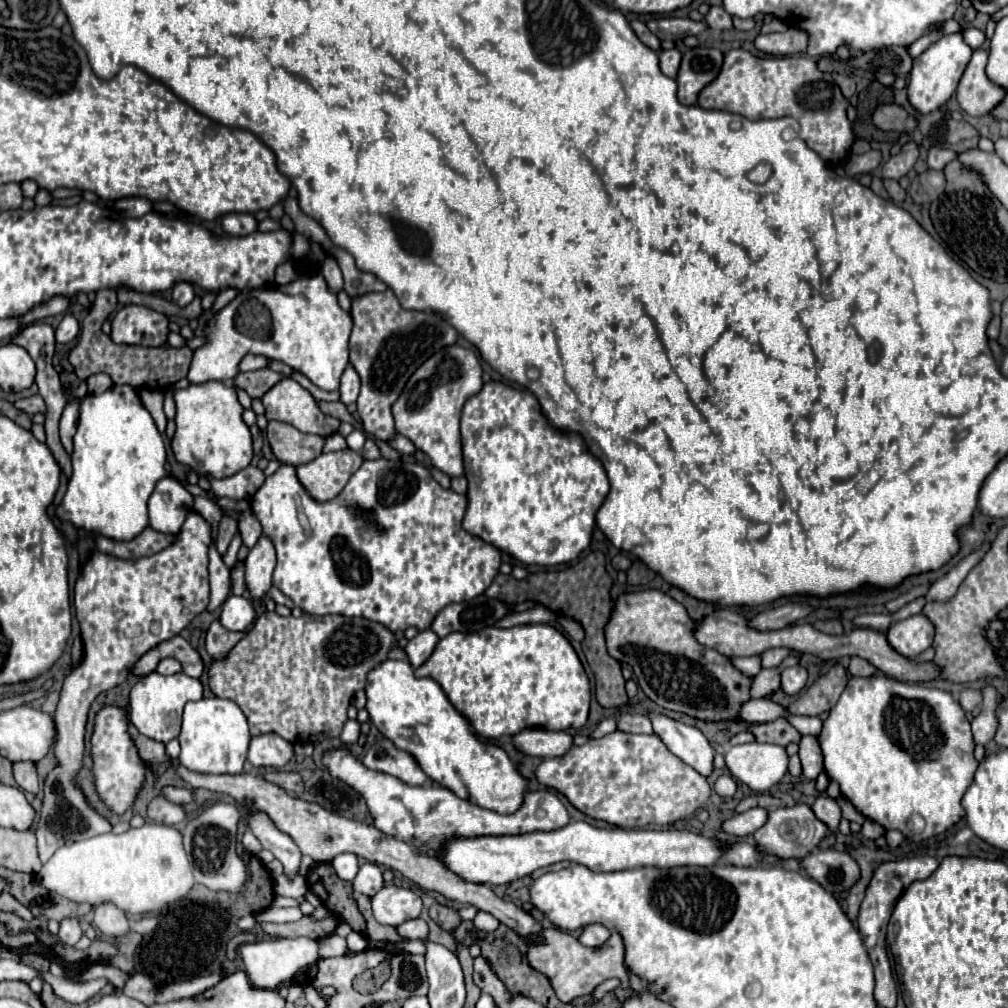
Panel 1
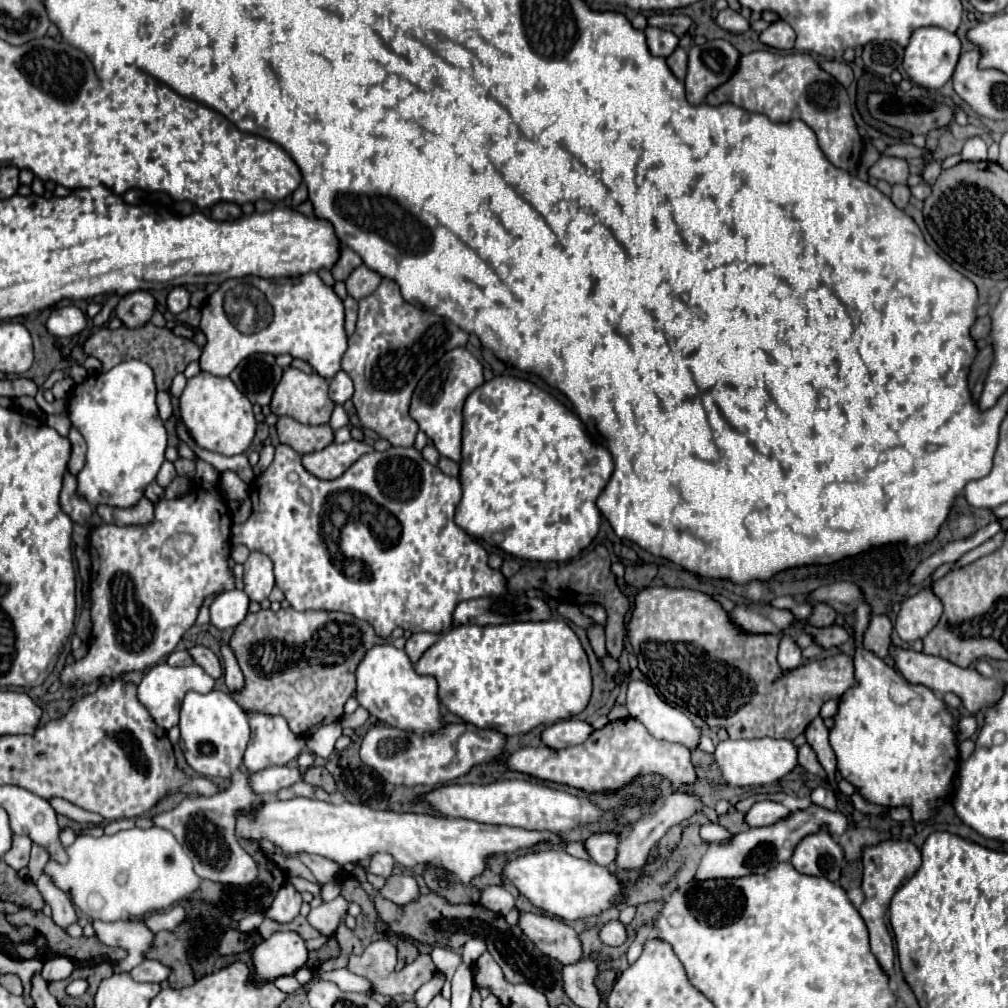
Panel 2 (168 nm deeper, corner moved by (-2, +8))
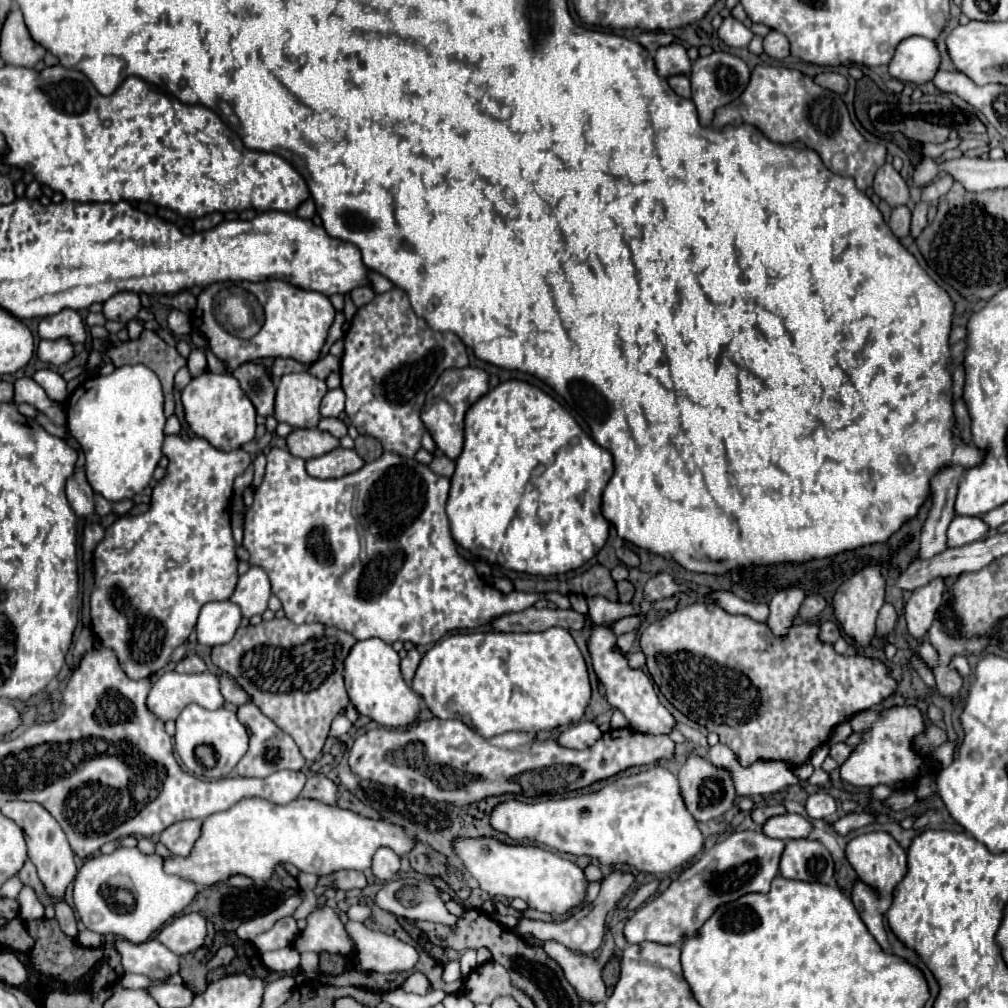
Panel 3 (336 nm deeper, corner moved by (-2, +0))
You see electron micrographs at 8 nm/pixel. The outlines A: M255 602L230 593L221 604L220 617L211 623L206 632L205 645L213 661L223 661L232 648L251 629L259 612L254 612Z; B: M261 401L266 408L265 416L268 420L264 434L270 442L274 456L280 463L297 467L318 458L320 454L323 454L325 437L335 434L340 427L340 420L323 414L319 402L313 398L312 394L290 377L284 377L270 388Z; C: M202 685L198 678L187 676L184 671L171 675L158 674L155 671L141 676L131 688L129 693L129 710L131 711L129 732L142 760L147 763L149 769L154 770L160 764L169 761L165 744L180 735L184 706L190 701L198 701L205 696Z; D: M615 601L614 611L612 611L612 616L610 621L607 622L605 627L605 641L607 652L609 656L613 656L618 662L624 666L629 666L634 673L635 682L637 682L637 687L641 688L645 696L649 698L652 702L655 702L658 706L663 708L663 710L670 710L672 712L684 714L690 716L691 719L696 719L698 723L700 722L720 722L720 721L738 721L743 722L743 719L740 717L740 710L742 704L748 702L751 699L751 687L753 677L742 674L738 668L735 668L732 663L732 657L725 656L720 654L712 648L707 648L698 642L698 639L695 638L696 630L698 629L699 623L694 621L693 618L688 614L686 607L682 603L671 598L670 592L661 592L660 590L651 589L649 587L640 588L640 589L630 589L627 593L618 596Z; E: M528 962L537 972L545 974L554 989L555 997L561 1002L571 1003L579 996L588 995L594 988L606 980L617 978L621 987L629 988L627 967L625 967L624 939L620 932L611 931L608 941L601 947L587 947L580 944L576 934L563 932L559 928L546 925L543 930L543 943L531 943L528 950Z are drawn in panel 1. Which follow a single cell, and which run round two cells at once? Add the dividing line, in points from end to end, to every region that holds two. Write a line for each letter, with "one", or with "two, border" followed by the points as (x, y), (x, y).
A: two, border (217, 620), (228, 629), (244, 633)
B: two, border (268, 421), (271, 419), (284, 421), (301, 431), (316, 433), (324, 437)
C: two, border (131, 722), (139, 733), (164, 744)
D: one
E: one

